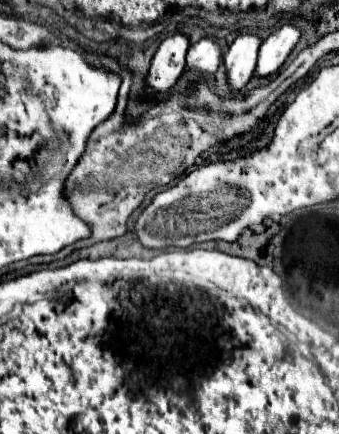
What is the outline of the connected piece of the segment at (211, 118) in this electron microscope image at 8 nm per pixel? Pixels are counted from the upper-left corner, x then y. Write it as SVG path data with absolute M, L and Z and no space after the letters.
M118 67L118 73L122 77L120 93L118 93L118 103L108 117L108 121L102 121L88 137L86 151L66 177L64 185L64 197L72 205L72 211L76 211L76 217L82 221L88 221L88 227L92 227L92 237L84 241L76 241L72 247L64 247L60 253L54 255L36 255L22 265L32 265L32 263L50 263L56 259L62 259L70 255L74 249L82 249L88 245L94 245L98 241L114 239L126 233L126 221L130 213L142 203L144 195L156 187L168 185L172 179L178 179L188 167L194 165L196 161L196 149L200 145L212 143L212 141L222 141L222 139L232 139L234 135L240 135L252 127L256 127L268 107L298 79L292 75L288 77L264 103L260 103L256 109L252 109L246 115L240 117L226 117L220 119L216 115L210 115L206 111L198 109L170 109L166 105L154 105L150 111L142 115L142 119L136 125L126 125L124 123L124 107L128 99L128 91L132 85L132 77L126 69Z

